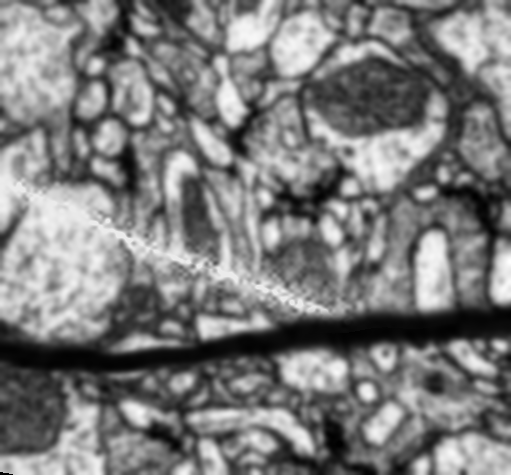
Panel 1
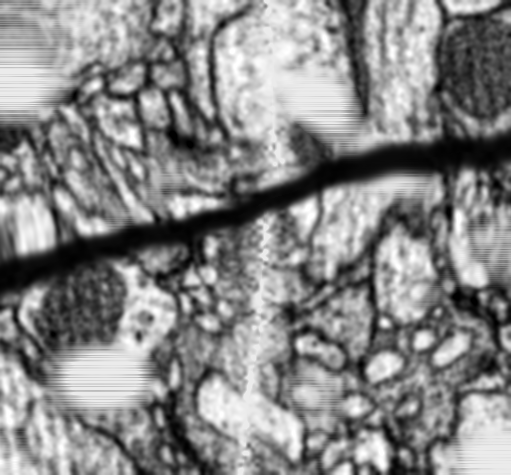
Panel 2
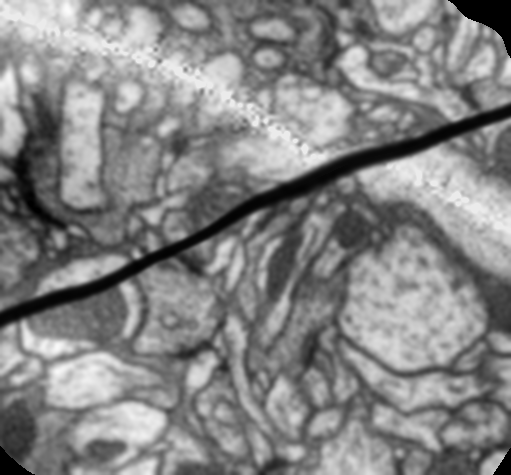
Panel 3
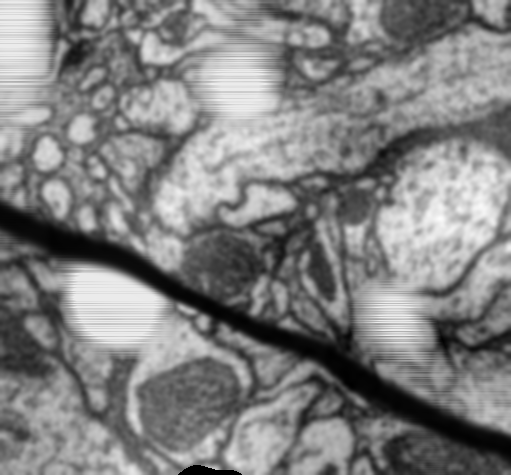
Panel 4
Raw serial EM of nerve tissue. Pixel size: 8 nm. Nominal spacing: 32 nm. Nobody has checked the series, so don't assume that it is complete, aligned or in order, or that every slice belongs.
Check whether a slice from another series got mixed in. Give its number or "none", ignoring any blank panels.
none

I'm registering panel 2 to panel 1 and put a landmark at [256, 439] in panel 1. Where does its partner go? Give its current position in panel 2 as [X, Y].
[483, 210]

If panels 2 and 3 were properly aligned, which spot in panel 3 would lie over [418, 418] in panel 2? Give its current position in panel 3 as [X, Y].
[186, 0]

